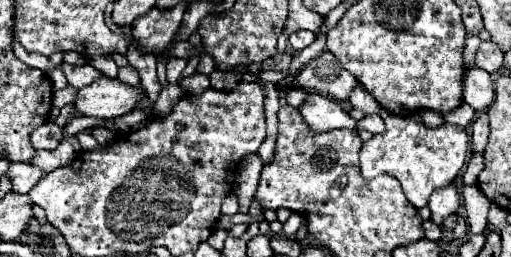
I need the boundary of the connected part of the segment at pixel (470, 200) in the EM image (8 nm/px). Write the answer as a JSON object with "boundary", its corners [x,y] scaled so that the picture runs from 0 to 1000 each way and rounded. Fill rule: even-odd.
{"boundary":[[[908,724],[904,770],[908,770],[908,817],[912,817],[916,879],[920,879],[920,903],[912,926],[920,926],[924,911],[932,918],[935,903],[947,903],[955,872],[951,848],[955,848],[955,817],[963,786],[939,747],[935,724]]]}

